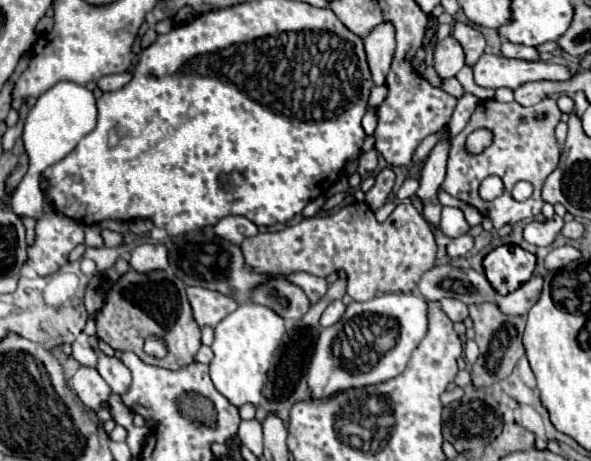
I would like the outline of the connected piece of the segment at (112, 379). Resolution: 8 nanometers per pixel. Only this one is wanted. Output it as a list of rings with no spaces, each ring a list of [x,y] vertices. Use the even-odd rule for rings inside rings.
[[[89,338],[89,344],[93,346],[93,350],[95,350],[97,356],[99,356],[97,372],[101,374],[101,378],[111,386],[111,390],[113,390],[115,394],[119,394],[119,396],[125,394],[125,392],[129,390],[129,386],[131,386],[131,374],[129,374],[129,370],[125,368],[125,364],[123,364],[121,360],[117,360],[117,358],[109,358],[109,356],[105,356],[103,352],[99,352],[95,338]]]

